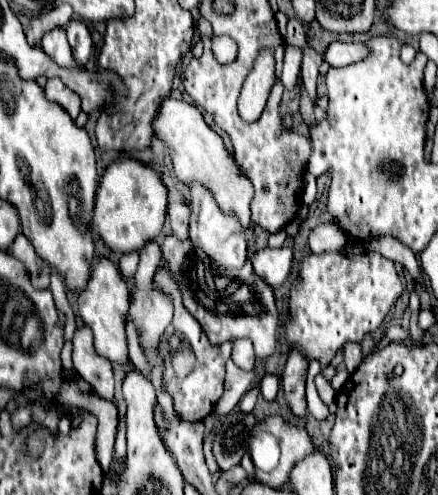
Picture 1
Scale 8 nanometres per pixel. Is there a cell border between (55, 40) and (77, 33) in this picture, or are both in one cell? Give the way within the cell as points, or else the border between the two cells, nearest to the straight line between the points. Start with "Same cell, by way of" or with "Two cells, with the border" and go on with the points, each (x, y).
Two cells, with the border (65, 28), (67, 38), (70, 44), (70, 49), (73, 49), (74, 59), (77, 59), (79, 62), (82, 62), (84, 64), (87, 64)

